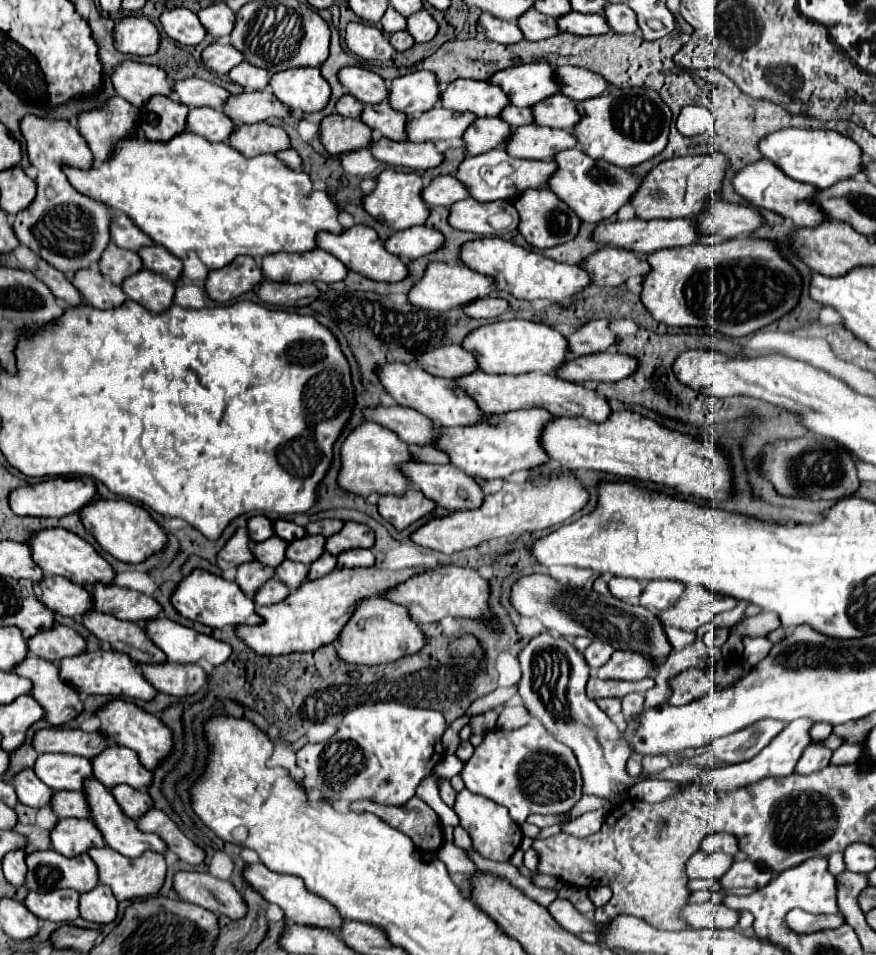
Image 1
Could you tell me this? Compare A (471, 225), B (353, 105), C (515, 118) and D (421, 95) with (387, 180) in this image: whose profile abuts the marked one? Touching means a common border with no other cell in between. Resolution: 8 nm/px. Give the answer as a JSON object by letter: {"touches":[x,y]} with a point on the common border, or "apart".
{"A":"apart","B":"apart","C":"apart","D":"apart"}

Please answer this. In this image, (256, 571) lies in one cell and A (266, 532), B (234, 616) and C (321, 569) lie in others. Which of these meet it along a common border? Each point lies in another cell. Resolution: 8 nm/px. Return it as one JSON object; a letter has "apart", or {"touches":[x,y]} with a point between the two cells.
{"A":"apart","B":{"touches":[242,590]},"C":"apart"}

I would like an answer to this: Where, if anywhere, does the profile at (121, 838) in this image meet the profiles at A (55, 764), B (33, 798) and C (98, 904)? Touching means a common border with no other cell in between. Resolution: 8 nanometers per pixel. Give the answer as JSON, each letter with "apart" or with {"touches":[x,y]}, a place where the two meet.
{"A":{"touches":[86,781]},"B":"apart","C":"apart"}

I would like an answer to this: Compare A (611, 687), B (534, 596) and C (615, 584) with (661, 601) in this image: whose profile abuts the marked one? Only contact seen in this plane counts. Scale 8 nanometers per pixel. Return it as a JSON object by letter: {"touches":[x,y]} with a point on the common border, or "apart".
{"A":"apart","B":{"touches":[647,608]},"C":{"touches":[643,590]}}

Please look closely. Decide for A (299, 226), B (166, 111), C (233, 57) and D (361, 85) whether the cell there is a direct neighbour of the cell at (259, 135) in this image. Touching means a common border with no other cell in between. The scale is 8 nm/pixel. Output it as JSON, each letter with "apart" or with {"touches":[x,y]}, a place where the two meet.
{"A":{"touches":[246,156]},"B":"apart","C":"apart","D":"apart"}

